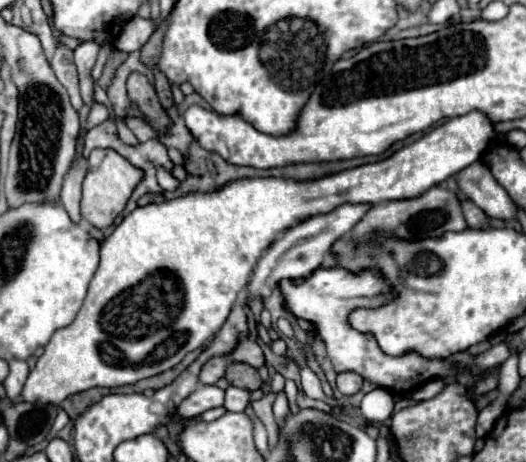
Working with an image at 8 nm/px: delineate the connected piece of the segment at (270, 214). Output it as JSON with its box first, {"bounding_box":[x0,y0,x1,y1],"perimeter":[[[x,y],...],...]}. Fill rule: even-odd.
{"bounding_box":[20,111,504,405],"perimeter":[[[470,111],[462,117],[452,117],[448,119],[446,123],[438,125],[436,129],[432,129],[430,133],[422,135],[418,141],[402,147],[400,151],[396,151],[394,155],[390,155],[388,159],[382,159],[382,161],[376,161],[376,163],[368,163],[368,165],[362,165],[362,167],[354,167],[354,169],[346,169],[342,173],[336,173],[336,175],[330,175],[330,177],[322,177],[318,181],[308,181],[308,183],[298,183],[298,181],[290,181],[290,179],[276,179],[276,177],[266,177],[266,179],[240,179],[240,181],[232,181],[228,183],[226,187],[214,191],[214,193],[190,193],[186,197],[178,197],[178,199],[172,199],[172,201],[164,201],[160,205],[152,203],[152,205],[146,205],[146,207],[138,207],[134,209],[130,215],[126,215],[122,219],[122,223],[114,229],[114,233],[102,243],[100,247],[100,265],[98,265],[98,271],[94,273],[90,285],[88,285],[88,293],[86,293],[86,299],[76,315],[76,319],[68,325],[68,327],[62,327],[58,329],[52,339],[48,341],[48,345],[44,347],[44,353],[42,357],[36,361],[36,367],[30,371],[24,387],[22,387],[22,393],[20,393],[20,399],[22,401],[30,401],[30,403],[36,403],[36,405],[60,405],[68,395],[72,393],[80,393],[80,391],[86,391],[90,387],[120,387],[120,385],[130,385],[130,383],[136,383],[140,379],[146,379],[146,377],[154,377],[162,371],[168,371],[172,369],[174,365],[178,365],[186,353],[198,349],[204,341],[208,341],[210,337],[214,337],[220,327],[224,325],[226,317],[230,315],[230,309],[234,305],[234,301],[238,299],[238,293],[248,285],[248,279],[250,279],[250,273],[256,265],[256,261],[262,257],[262,253],[272,245],[272,241],[276,239],[276,235],[292,225],[296,225],[298,221],[306,219],[306,217],[312,217],[312,215],[318,215],[318,213],[328,213],[332,211],[334,207],[342,205],[342,203],[380,203],[380,201],[392,201],[392,199],[410,199],[410,197],[418,197],[422,195],[428,187],[434,187],[438,183],[442,183],[444,179],[456,175],[460,169],[468,167],[470,163],[474,163],[476,159],[482,157],[482,149],[486,149],[486,145],[490,145],[490,141],[494,139],[504,139],[502,133],[496,133],[494,131],[494,123],[484,115],[484,113],[478,113],[478,111]]]}

